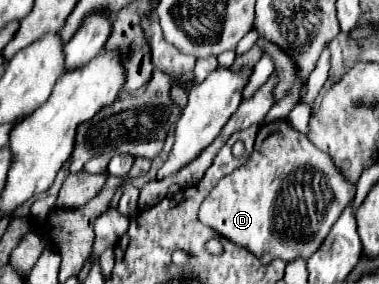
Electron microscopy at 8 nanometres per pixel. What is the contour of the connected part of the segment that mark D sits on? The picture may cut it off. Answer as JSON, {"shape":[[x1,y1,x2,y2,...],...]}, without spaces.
{"shape":[[287,119,267,123,259,129,255,151,245,165,235,169,233,173,225,175,213,191,207,195,199,209,199,221,207,227,213,227,223,237,231,239,253,251,263,263,279,257,285,263,297,257,309,257,329,235,333,223,341,217,341,211,353,201,355,187,345,181,341,171,333,165,325,151,313,147,305,133,297,131]]}

